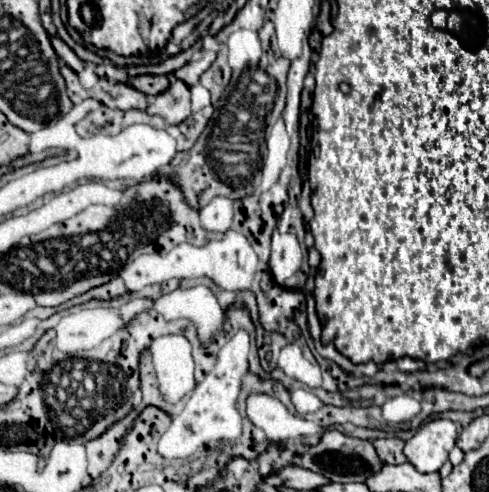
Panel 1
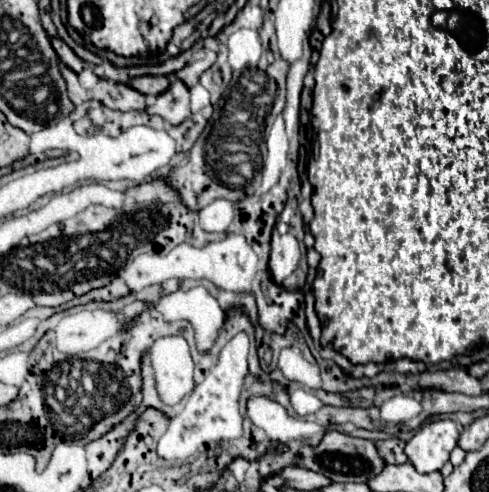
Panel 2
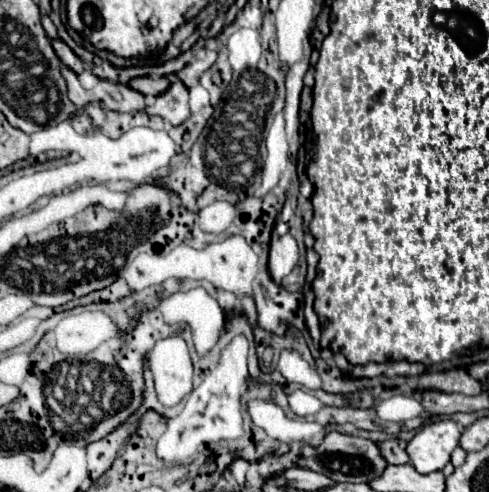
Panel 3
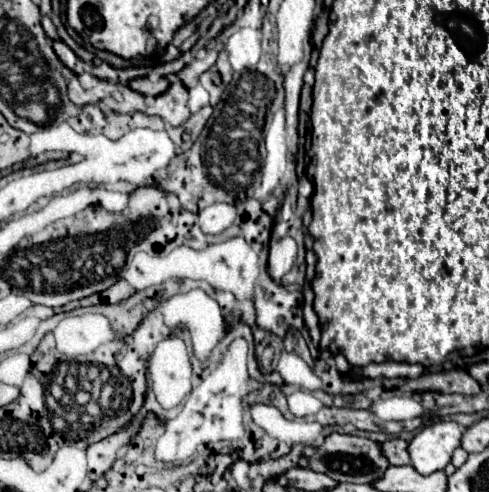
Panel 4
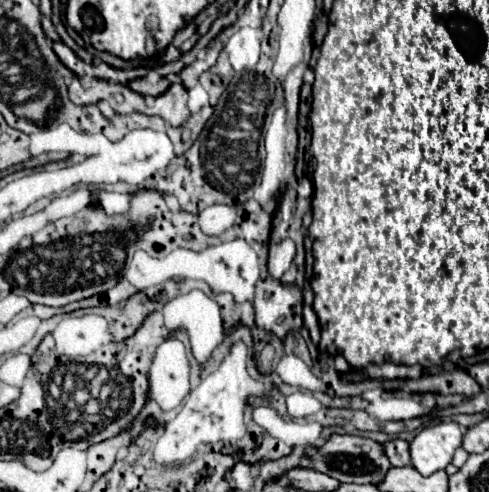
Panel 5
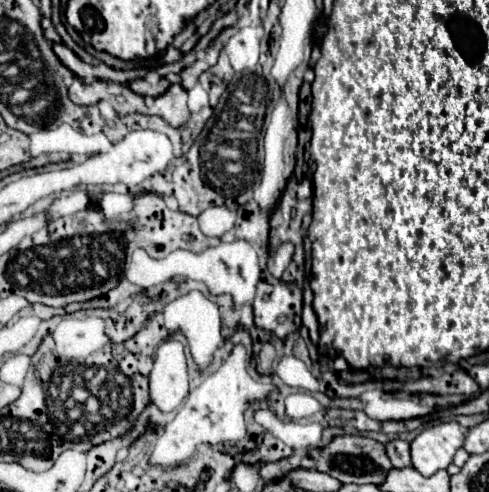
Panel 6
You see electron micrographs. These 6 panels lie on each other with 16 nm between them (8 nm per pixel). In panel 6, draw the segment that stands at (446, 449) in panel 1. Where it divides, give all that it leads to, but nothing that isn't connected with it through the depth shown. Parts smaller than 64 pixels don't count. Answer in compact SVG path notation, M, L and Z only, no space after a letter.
M440 422L424 428L410 444L412 464L422 476L432 476L448 468L454 454L464 444L464 430L458 422Z

